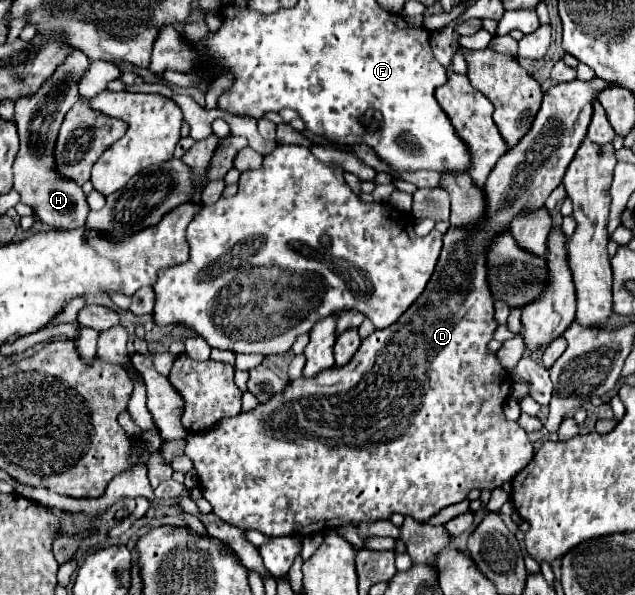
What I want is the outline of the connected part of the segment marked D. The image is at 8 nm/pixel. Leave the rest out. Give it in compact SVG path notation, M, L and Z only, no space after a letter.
M594 78L590 82L574 80L566 84L556 84L544 94L542 106L532 122L532 128L514 148L510 148L498 160L498 166L494 166L494 170L490 172L490 178L484 184L484 196L486 196L484 218L472 226L462 226L462 228L450 226L446 230L442 254L438 258L436 270L424 294L418 298L418 302L414 302L414 306L410 306L410 310L406 310L406 314L402 314L398 322L394 322L394 326L388 326L386 330L374 330L368 338L364 338L362 346L358 348L358 352L352 356L348 364L340 368L338 366L326 368L322 374L316 374L314 378L296 378L290 382L290 386L286 386L286 390L282 390L282 394L276 394L274 398L270 398L270 402L258 404L254 410L240 412L232 418L222 418L216 426L212 426L206 432L186 436L184 454L192 458L194 470L202 486L202 496L212 504L214 514L218 518L242 530L258 530L266 536L306 536L306 534L316 534L322 530L338 528L342 524L390 520L392 514L412 516L416 522L426 522L428 518L438 514L442 508L462 502L472 488L478 488L478 490L500 488L504 482L512 480L514 474L526 468L526 464L534 456L534 446L530 444L526 430L518 422L506 420L502 412L504 400L510 396L510 390L512 390L512 376L500 366L496 354L488 350L488 342L494 338L494 330L498 328L498 324L494 320L494 300L490 298L490 288L486 284L486 254L494 238L506 232L518 214L534 212L542 208L550 192L562 182L570 160L574 158L576 150L580 148L580 142L586 136L586 126L590 124L590 118L592 118L592 102L604 86L608 84L600 78Z

